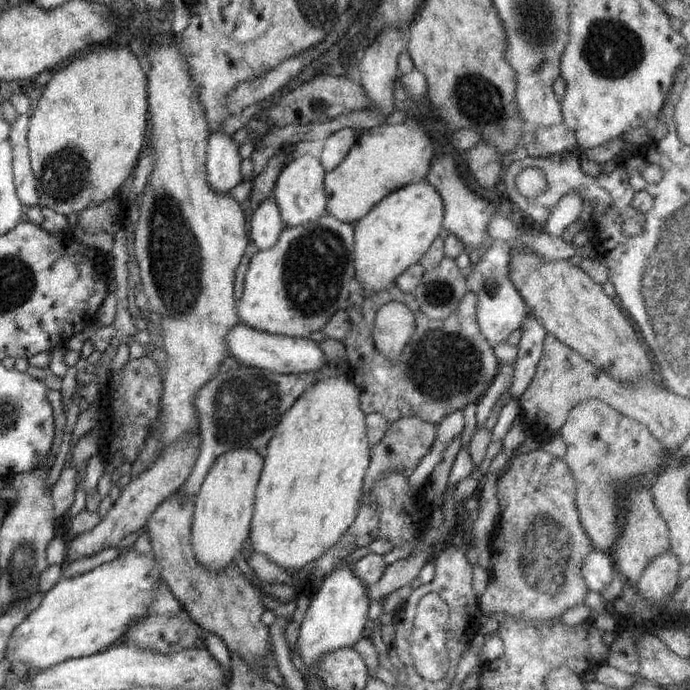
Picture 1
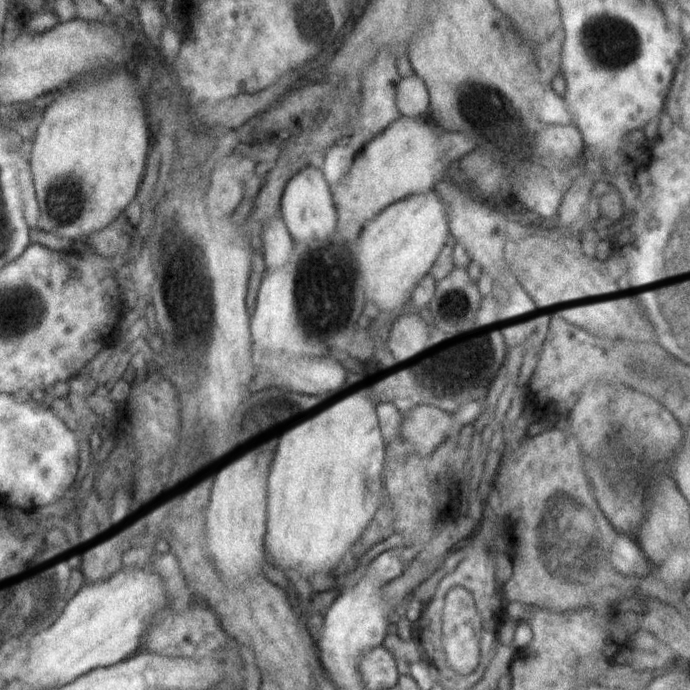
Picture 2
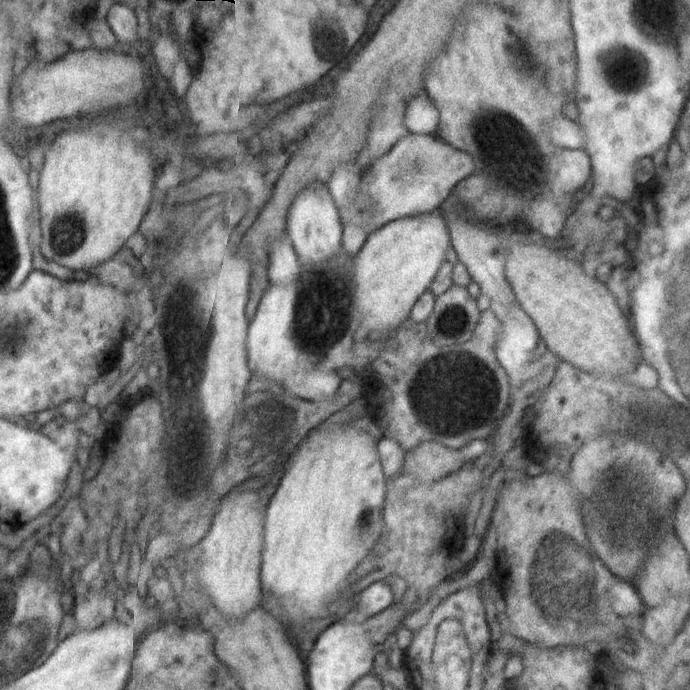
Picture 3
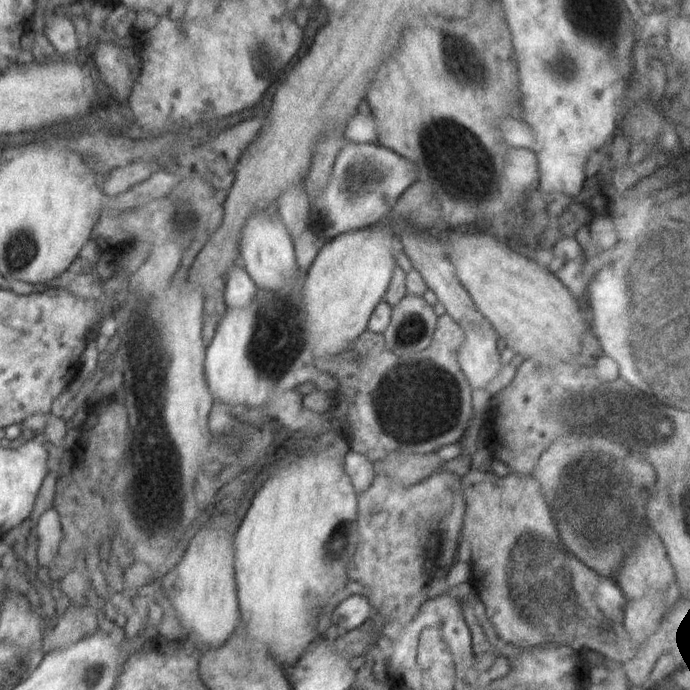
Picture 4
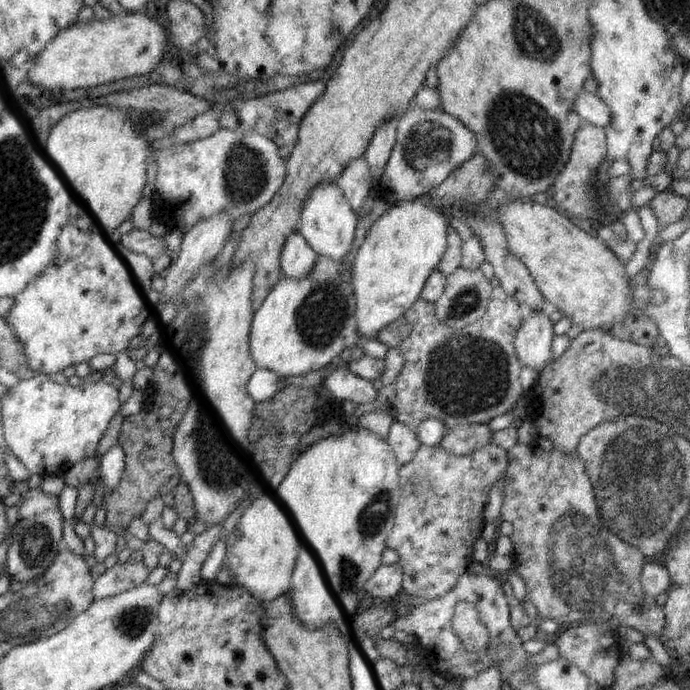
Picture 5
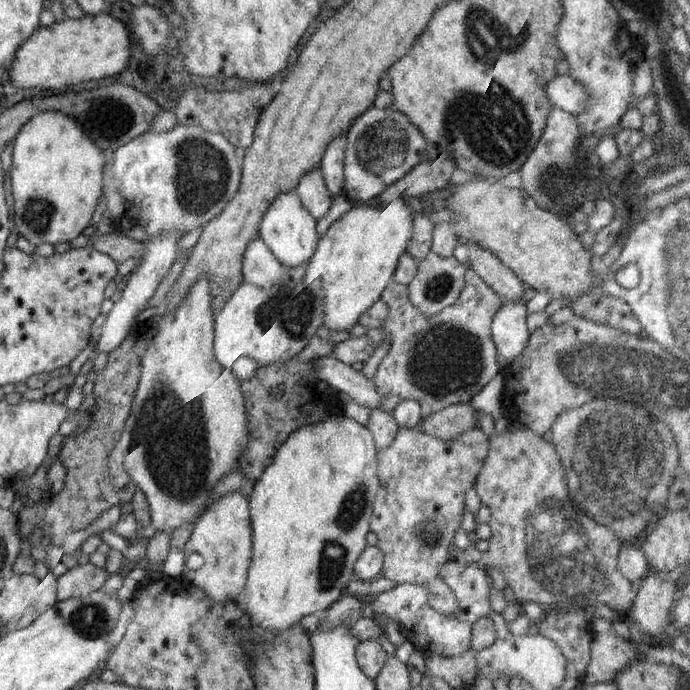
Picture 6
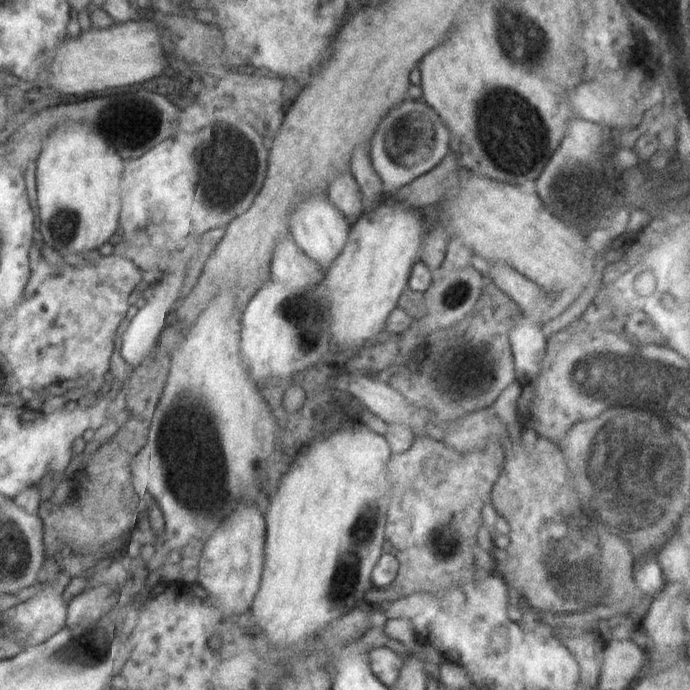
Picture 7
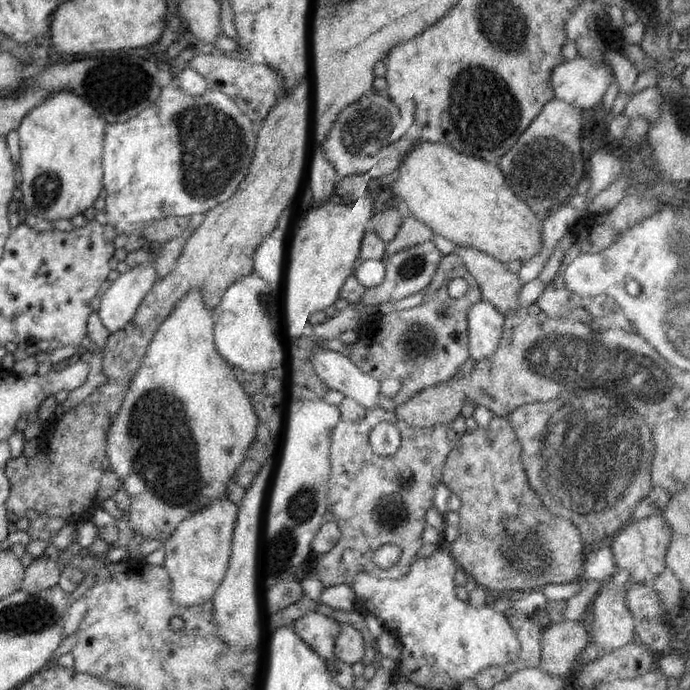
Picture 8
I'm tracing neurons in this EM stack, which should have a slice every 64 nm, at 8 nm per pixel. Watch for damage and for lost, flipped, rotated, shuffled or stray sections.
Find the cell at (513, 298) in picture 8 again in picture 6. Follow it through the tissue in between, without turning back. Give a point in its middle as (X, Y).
(484, 264)

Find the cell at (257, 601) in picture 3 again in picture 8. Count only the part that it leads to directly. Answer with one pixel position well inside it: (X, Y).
(196, 555)

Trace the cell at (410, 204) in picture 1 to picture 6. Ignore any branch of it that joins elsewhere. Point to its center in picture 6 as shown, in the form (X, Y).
(364, 245)

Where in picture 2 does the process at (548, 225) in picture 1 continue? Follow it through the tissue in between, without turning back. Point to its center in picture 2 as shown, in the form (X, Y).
(570, 208)

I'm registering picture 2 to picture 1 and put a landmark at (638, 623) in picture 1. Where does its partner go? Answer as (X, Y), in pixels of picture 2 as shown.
(664, 602)

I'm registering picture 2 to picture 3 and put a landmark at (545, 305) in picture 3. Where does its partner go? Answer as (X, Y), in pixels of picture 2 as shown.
(546, 288)

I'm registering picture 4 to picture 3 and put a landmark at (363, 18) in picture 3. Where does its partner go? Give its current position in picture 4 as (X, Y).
(297, 32)

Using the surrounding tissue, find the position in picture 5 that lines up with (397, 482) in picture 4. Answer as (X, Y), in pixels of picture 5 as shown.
(441, 453)

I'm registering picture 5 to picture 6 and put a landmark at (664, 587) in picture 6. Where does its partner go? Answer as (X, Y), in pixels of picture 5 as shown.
(688, 608)

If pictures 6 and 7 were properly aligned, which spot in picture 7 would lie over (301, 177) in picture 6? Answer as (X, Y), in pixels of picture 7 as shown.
(329, 169)

